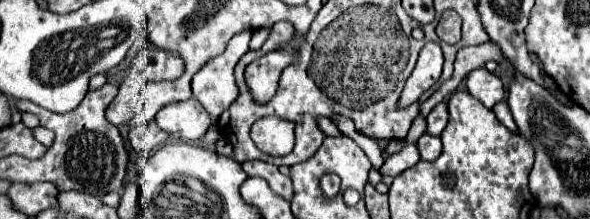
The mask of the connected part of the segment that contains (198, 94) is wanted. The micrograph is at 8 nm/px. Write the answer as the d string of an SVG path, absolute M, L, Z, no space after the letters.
M251 30L239 32L227 44L227 50L213 58L197 76L193 76L193 96L205 106L205 110L219 118L239 96L239 88L235 84L235 64L249 50Z

